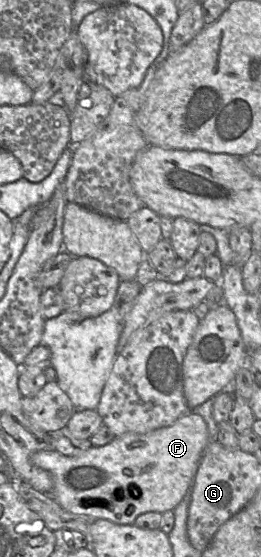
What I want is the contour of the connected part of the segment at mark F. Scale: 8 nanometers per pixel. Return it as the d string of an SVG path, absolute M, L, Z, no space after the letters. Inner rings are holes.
M189 412L169 426L144 434L127 432L104 446L92 446L79 456L65 456L54 449L39 450L31 455L31 462L52 475L54 486L50 495L64 510L90 520L104 519L119 525L132 525L143 513L173 511L192 488L200 460L211 440L204 419Z

